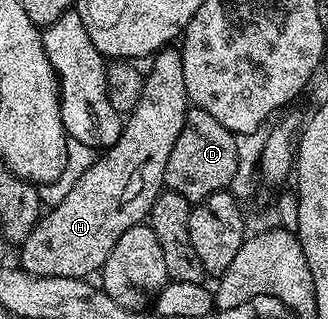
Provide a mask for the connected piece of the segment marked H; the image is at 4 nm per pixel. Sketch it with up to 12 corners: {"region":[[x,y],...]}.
{"region":[[156,53],[117,141],[20,244],[31,275],[92,277],[148,217],[191,105]]}

